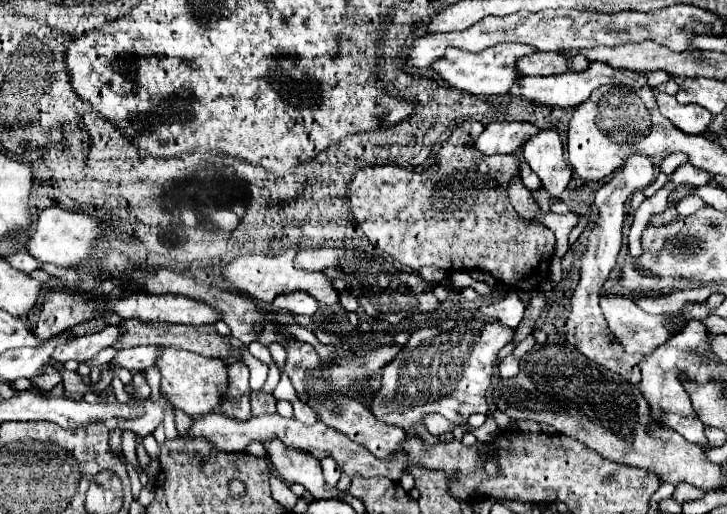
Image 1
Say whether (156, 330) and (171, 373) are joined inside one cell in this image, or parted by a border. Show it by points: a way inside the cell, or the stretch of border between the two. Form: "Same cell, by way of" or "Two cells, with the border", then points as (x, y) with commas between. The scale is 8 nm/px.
Two cells, with the border (161, 348), (177, 347), (180, 349), (185, 349), (186, 351), (191, 351), (192, 353), (203, 355), (204, 357), (218, 358), (226, 361)

